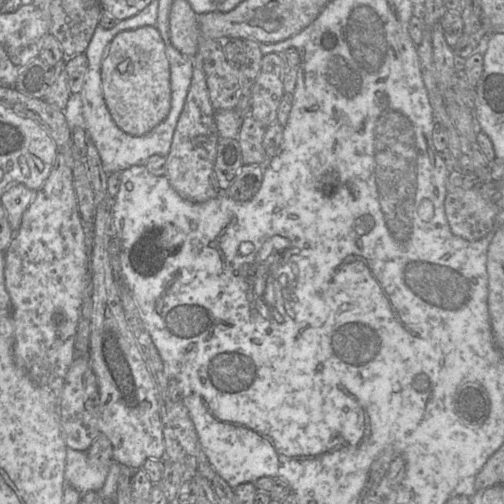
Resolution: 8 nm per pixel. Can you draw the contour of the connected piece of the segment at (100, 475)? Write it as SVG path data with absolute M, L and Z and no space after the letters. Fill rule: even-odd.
M66 449L64 480L81 494L100 491L108 475L109 466L94 467L88 463L86 452Z

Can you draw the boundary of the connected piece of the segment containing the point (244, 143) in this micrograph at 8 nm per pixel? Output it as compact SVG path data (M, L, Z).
M251 115L242 119L238 135L244 165L259 165L264 170L268 167L263 138L266 128Z

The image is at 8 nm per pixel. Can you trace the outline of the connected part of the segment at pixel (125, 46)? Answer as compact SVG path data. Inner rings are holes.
M156 26L117 34L102 61L102 90L108 111L126 134L143 136L165 120L171 108L170 65Z

